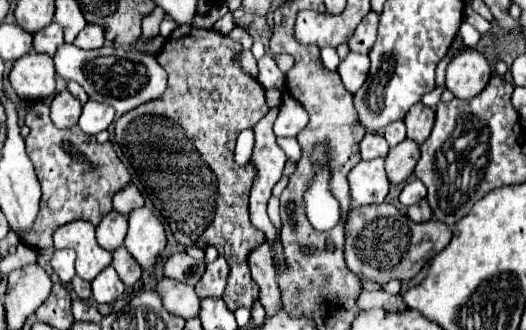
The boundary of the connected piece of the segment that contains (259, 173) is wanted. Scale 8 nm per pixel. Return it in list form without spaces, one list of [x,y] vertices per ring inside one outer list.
[[[271,108],[259,122],[257,126],[253,128],[255,132],[255,146],[253,146],[253,156],[251,156],[251,164],[255,168],[255,180],[253,180],[253,186],[251,186],[251,196],[249,196],[249,218],[251,218],[251,224],[261,230],[265,234],[265,240],[275,246],[275,240],[277,240],[277,230],[275,226],[271,224],[269,216],[267,216],[267,202],[271,198],[271,188],[275,186],[275,182],[281,178],[281,170],[287,162],[285,158],[285,152],[277,146],[275,142],[275,134],[273,134],[273,122],[277,118],[277,108]]]

